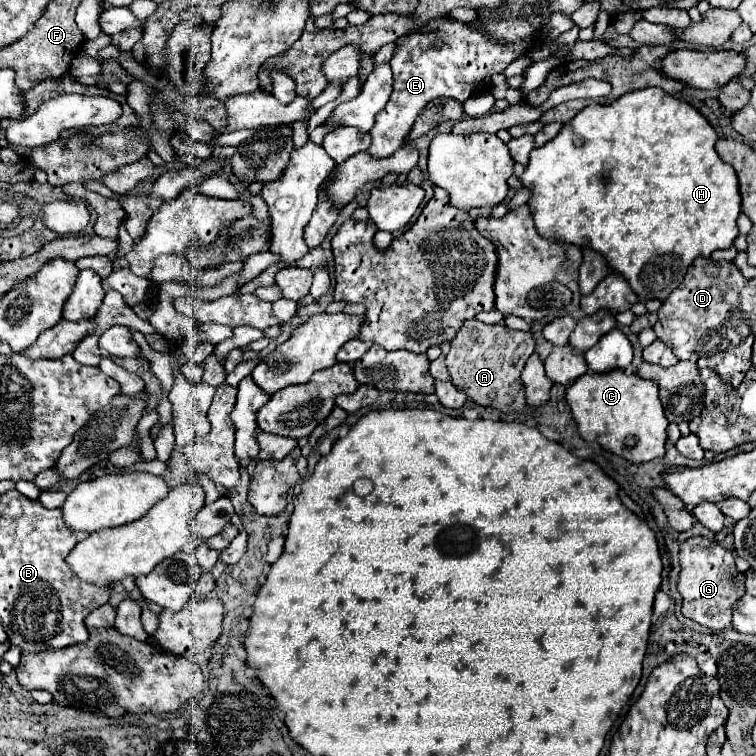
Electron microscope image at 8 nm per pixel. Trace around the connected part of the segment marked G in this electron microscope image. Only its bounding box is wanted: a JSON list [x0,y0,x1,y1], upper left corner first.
[677,536,745,632]

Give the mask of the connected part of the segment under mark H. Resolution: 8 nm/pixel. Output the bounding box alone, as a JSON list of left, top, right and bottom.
[519,88,741,302]

